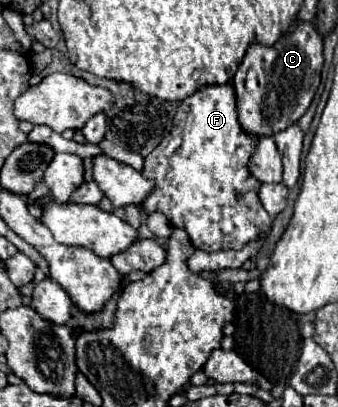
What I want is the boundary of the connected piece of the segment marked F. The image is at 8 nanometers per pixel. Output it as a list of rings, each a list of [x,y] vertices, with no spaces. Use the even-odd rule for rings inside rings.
[[[231,83],[225,85],[205,85],[199,91],[195,91],[191,97],[183,99],[179,103],[179,109],[173,119],[173,131],[159,147],[145,159],[143,175],[151,181],[155,181],[155,191],[145,199],[143,211],[153,213],[161,211],[169,217],[173,227],[185,229],[191,237],[193,247],[203,251],[219,251],[219,249],[239,249],[247,241],[257,239],[259,233],[269,231],[271,217],[267,211],[263,211],[263,205],[259,203],[259,187],[261,183],[249,173],[247,163],[251,155],[255,153],[257,139],[255,135],[249,135],[243,131],[239,119],[237,119],[237,107],[235,107],[235,89]],[[179,137],[181,145],[167,155],[167,145],[171,139]]]

